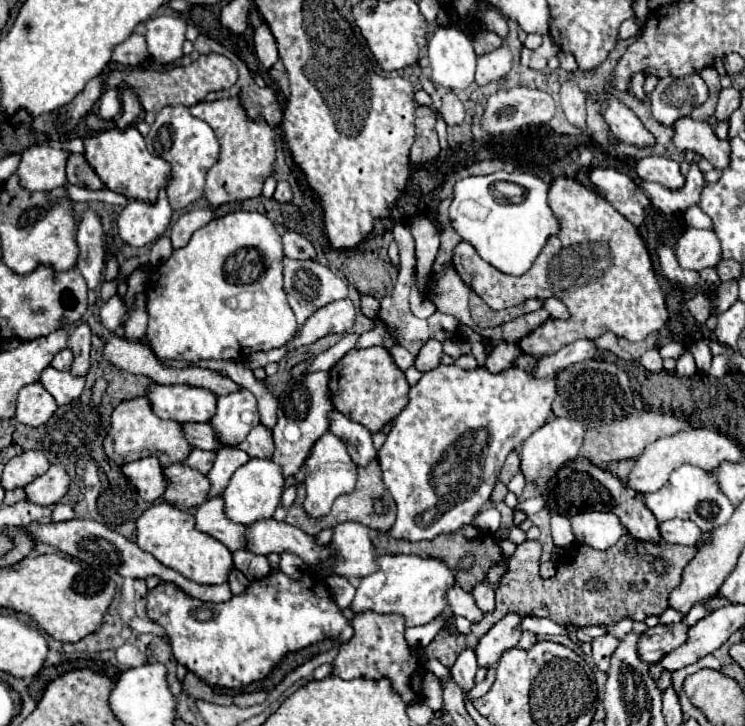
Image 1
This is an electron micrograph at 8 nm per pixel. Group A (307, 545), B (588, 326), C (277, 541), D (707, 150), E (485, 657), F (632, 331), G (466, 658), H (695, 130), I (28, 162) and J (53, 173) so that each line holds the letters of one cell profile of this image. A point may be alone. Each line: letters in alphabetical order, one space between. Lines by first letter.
A C
B F
D H
E
G
I J

